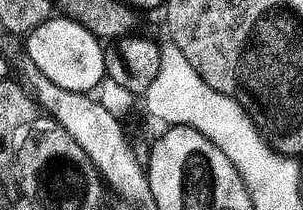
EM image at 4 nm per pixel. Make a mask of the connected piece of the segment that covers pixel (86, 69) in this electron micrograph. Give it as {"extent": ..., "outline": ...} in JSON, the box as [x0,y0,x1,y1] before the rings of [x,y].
{"extent":[26,16,107,94],"outline":[[[55,16],[47,20],[39,27],[35,33],[36,36],[31,36],[26,39],[28,60],[32,67],[37,68],[42,72],[53,84],[59,86],[63,90],[73,93],[88,94],[93,91],[102,81],[107,78],[107,56],[106,49],[102,41],[95,37],[87,28],[71,21],[69,18]]]}

